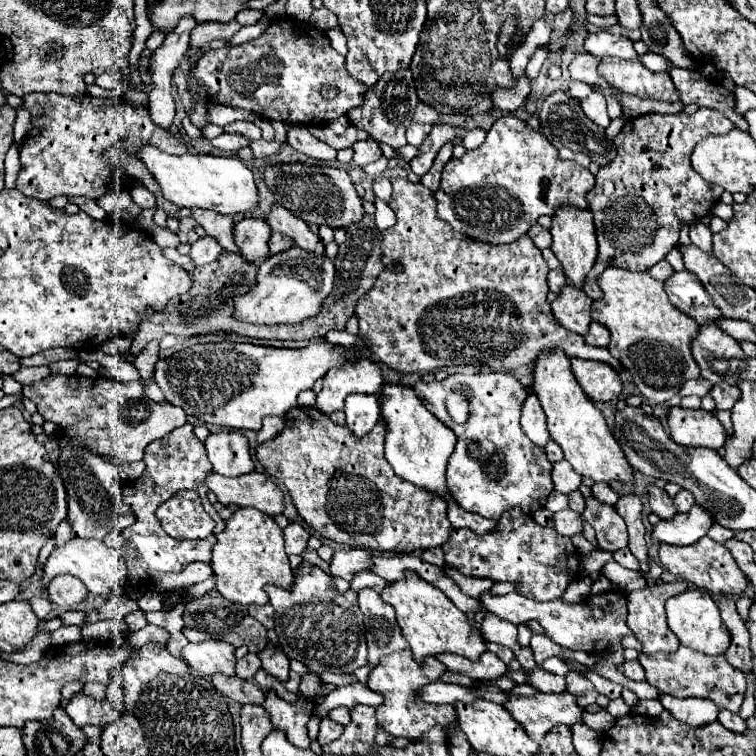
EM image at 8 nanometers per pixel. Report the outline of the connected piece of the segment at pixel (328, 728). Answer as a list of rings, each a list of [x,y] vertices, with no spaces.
[[[323,719],[320,723],[317,740],[321,746],[326,746],[336,741],[342,735],[344,727],[340,723],[336,723],[330,719]]]

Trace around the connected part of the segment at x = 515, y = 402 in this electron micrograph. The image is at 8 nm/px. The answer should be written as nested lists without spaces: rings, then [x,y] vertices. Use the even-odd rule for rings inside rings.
[[[502,371],[450,375],[444,381],[418,381],[414,391],[424,401],[426,409],[458,437],[454,453],[448,459],[446,483],[462,509],[486,519],[500,519],[500,515],[512,507],[520,507],[524,513],[532,515],[546,505],[550,493],[554,491],[552,463],[546,459],[544,449],[534,445],[520,429],[520,409],[528,391],[516,377]],[[456,387],[470,391],[470,413],[466,423],[456,423],[446,409],[446,397]]]

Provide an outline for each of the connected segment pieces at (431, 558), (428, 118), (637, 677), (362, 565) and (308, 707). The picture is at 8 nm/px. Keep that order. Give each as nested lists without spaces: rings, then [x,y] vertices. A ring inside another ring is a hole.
[[[434,547],[434,549],[428,549],[420,555],[424,561],[432,563],[432,565],[444,565],[444,553],[442,553],[442,547]]]
[[[422,101],[416,105],[416,111],[414,111],[414,121],[434,125],[434,123],[438,123],[438,117],[440,117],[440,113],[438,113],[434,107],[428,107],[428,105],[426,105],[426,103],[422,103]]]
[[[632,659],[632,661],[626,661],[624,663],[624,675],[632,681],[644,681],[646,675],[644,675],[644,667],[640,667],[640,661],[638,659]]]
[[[344,547],[336,551],[334,559],[330,561],[330,571],[334,577],[352,581],[356,573],[368,571],[368,563],[372,557],[374,557],[374,551],[368,551],[364,547]]]
[[[268,691],[268,697],[264,701],[264,709],[268,711],[274,729],[282,731],[288,737],[288,741],[300,749],[310,747],[306,723],[312,715],[312,707],[314,703],[304,699],[302,695],[298,695],[298,703],[292,705],[280,699],[274,691]]]

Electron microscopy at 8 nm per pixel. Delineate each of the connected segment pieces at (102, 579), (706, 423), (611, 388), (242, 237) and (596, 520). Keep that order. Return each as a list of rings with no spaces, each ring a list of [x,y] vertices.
[[[72,537],[64,545],[56,547],[50,553],[50,557],[44,565],[42,585],[48,585],[48,581],[54,575],[60,575],[60,573],[70,573],[70,575],[78,577],[86,585],[86,589],[94,595],[110,595],[114,591],[120,591],[126,583],[126,563],[124,563],[124,559],[118,555],[118,551],[110,549],[104,541],[98,541],[98,539],[76,539],[76,537]]]
[[[672,407],[668,415],[668,425],[670,425],[670,435],[676,443],[680,445],[692,445],[692,447],[710,447],[710,449],[722,449],[726,443],[726,427],[708,411],[704,409],[682,409],[682,407]]]
[[[570,359],[576,381],[582,385],[584,393],[594,401],[612,401],[622,393],[622,379],[614,367],[590,359]]]
[[[252,217],[238,219],[234,223],[234,243],[238,247],[238,253],[250,263],[266,259],[270,255],[268,249],[270,231],[272,229],[264,219],[252,219]]]
[[[588,497],[586,511],[582,515],[596,531],[596,539],[598,539],[600,549],[618,551],[618,549],[628,547],[626,521],[618,515],[618,511],[612,505],[604,505],[598,499]]]

